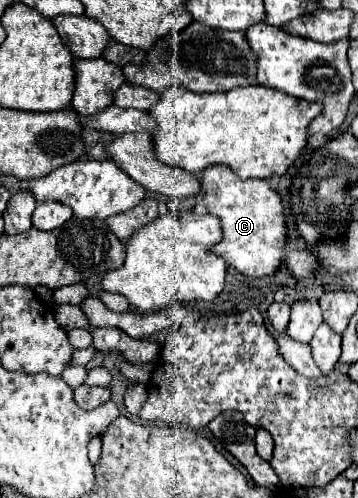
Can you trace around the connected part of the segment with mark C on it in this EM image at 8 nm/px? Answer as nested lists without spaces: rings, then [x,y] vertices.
[[[225,164],[205,168],[199,182],[199,200],[205,204],[209,214],[221,220],[223,226],[223,238],[213,246],[211,252],[245,276],[259,278],[273,274],[283,260],[285,244],[285,218],[279,194],[269,186],[267,180],[241,180]]]

